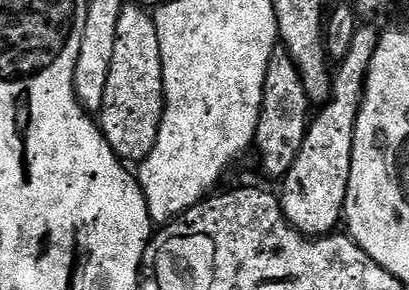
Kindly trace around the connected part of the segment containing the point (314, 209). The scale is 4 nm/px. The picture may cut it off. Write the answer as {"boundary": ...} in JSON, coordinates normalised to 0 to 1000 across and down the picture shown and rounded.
{"boundary":[[[895,83],[870,107],[870,121],[861,121],[861,166],[814,241],[807,338],[765,393],[748,438],[743,493],[733,493],[733,534],[724,534],[724,562],[714,562],[699,607],[687,614],[685,690],[694,741],[709,779],[731,790],[748,817],[814,807],[846,731],[870,410],[880,410],[880,369],[895,310],[895,248],[900,231],[910,231],[910,190],[924,159],[927,124],[927,103]]]}

